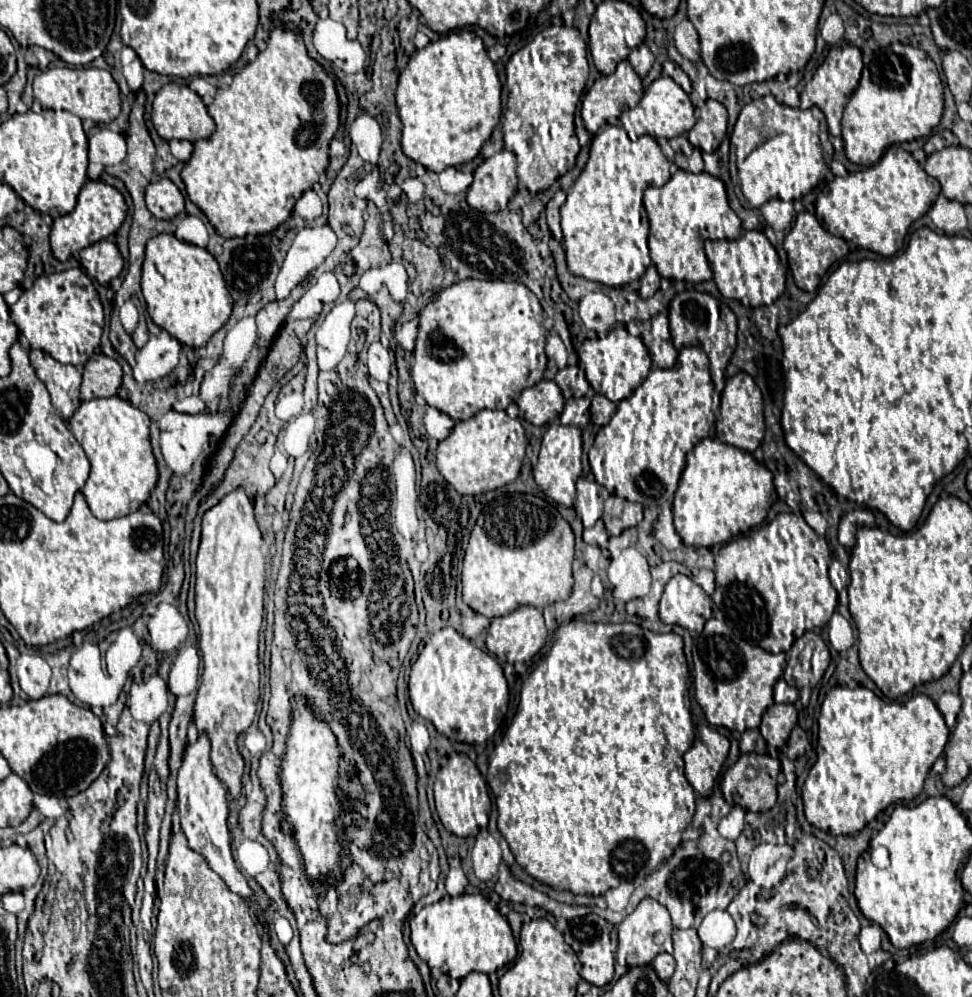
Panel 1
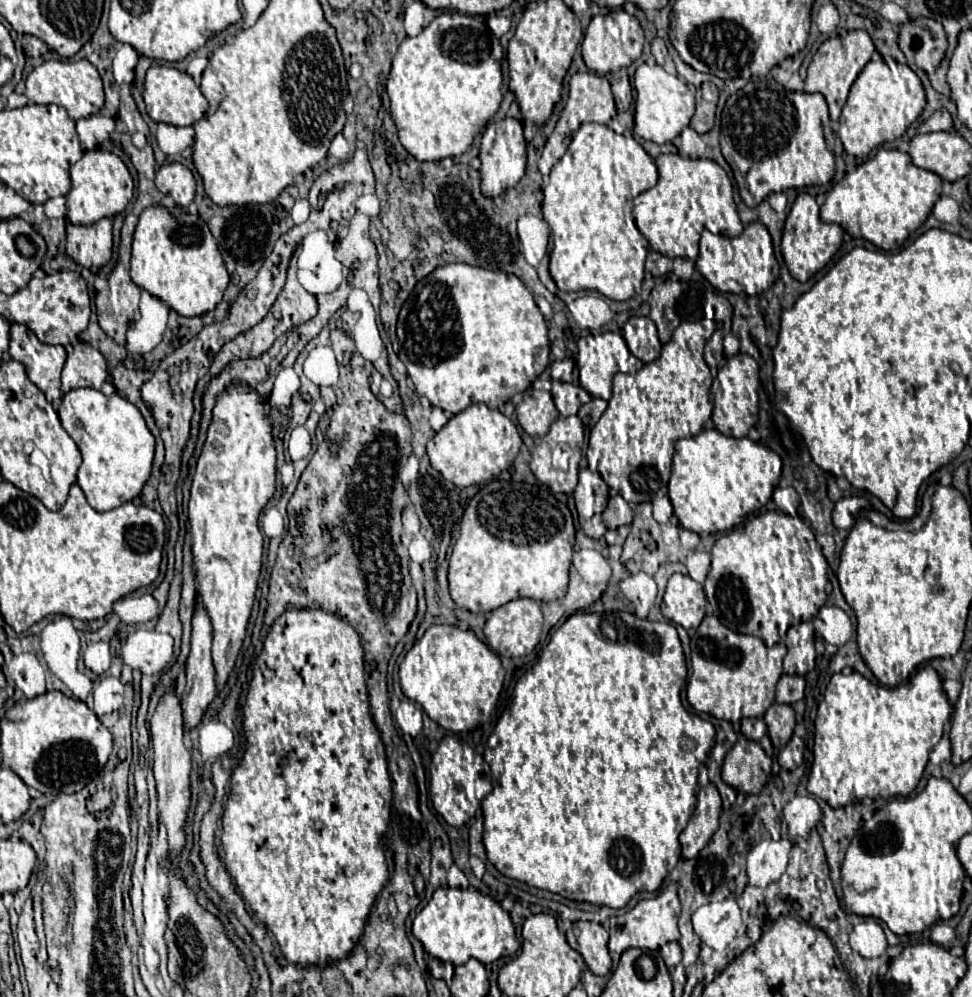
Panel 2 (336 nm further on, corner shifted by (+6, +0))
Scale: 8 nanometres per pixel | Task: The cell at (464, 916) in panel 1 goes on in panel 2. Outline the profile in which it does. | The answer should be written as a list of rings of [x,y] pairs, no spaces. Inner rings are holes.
[[[438,888],[432,900],[414,918],[412,934],[422,942],[426,954],[454,966],[466,964],[468,958],[490,964],[498,958],[512,956],[520,948],[510,914],[504,912],[494,898],[474,888]]]

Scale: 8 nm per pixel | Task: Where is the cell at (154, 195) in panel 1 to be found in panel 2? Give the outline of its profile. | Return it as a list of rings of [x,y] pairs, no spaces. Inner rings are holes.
[[[174,162],[174,164],[164,164],[156,172],[156,188],[162,194],[172,196],[178,206],[188,206],[194,200],[196,182],[186,166]]]

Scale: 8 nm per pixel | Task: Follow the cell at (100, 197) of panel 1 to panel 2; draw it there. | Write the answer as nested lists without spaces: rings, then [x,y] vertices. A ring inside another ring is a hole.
[[[102,150],[86,152],[70,168],[70,178],[72,178],[72,188],[66,194],[66,208],[68,208],[68,220],[76,226],[90,226],[102,218],[110,218],[124,212],[134,194],[134,182],[128,168],[118,156],[110,152]]]

